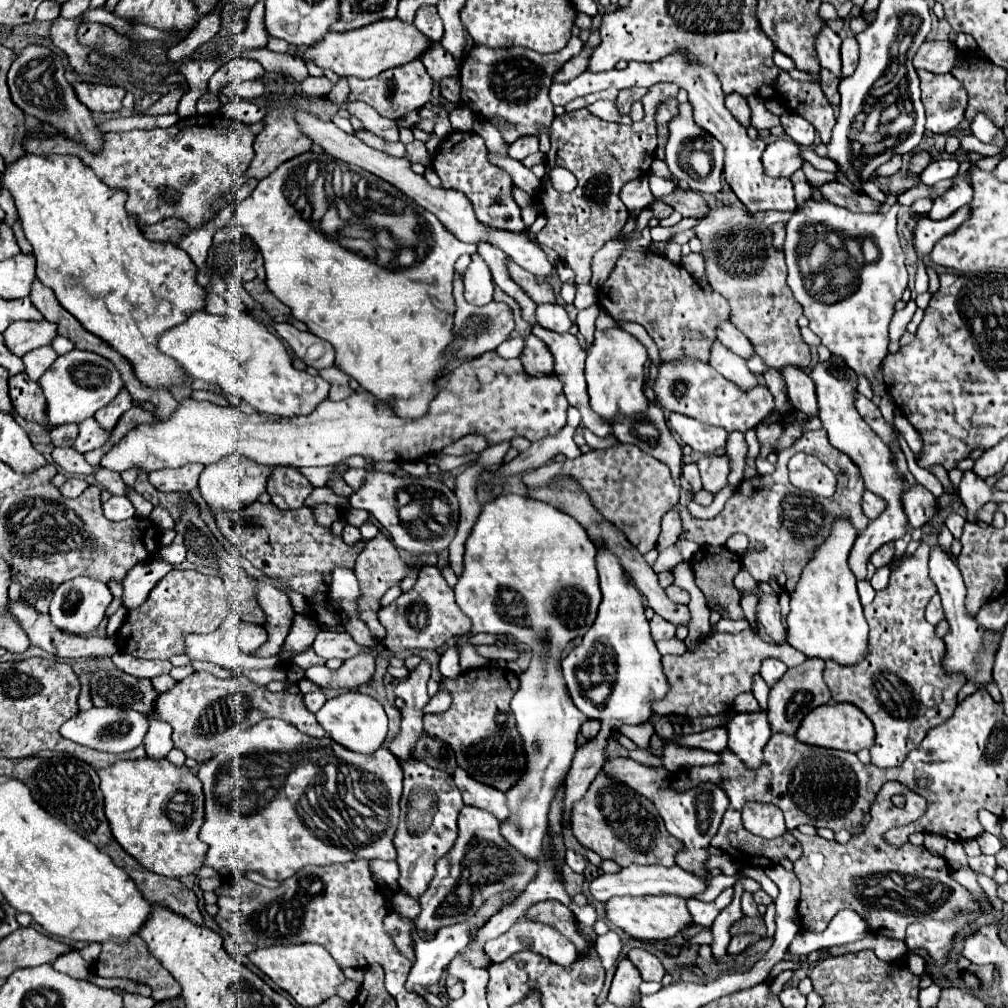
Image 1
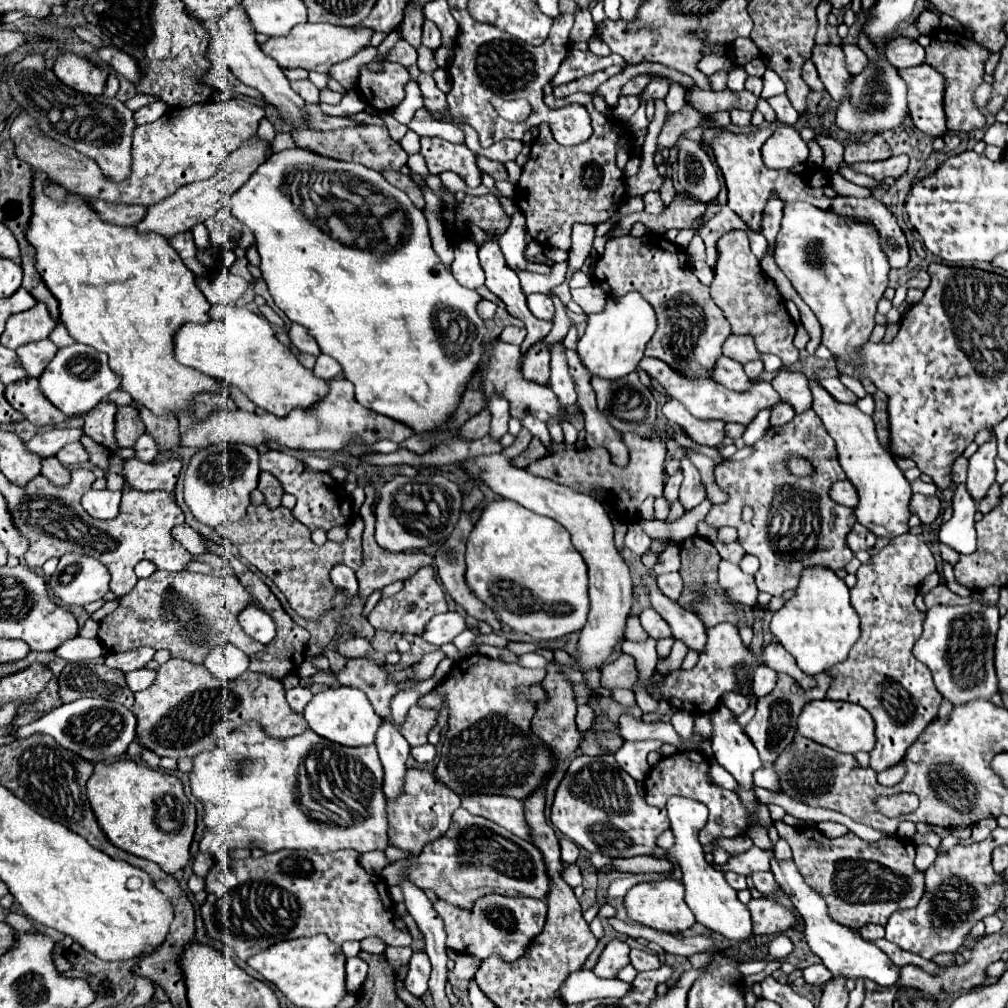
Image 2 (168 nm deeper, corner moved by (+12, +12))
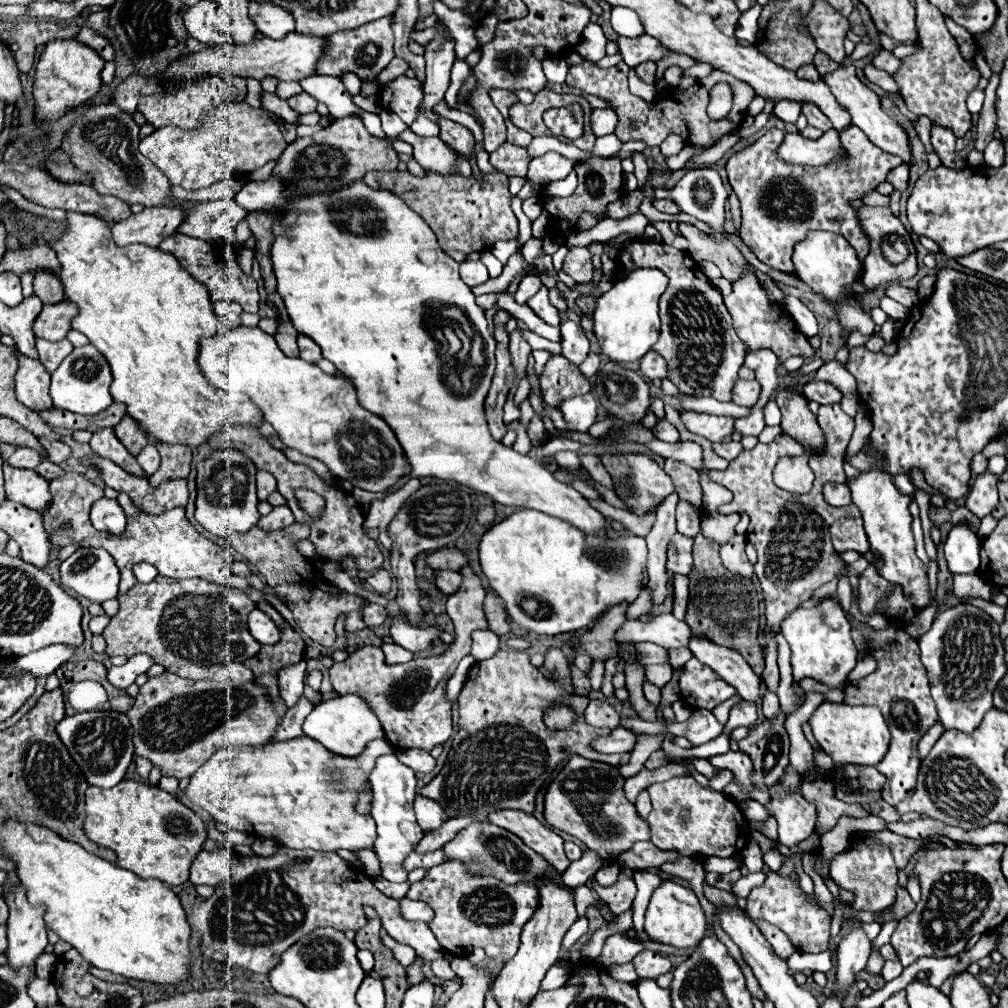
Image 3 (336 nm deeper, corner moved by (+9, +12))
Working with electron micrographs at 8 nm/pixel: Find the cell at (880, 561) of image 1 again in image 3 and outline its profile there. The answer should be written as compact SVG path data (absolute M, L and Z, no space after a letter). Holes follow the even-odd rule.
M861 518L837 520L829 530L831 530L833 548L837 548L837 552L845 552L845 550L855 550L859 554L869 552L869 542Z

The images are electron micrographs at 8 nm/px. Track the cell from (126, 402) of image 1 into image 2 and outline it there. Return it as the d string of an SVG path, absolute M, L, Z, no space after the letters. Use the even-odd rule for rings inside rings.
M102 400L100 404L96 404L90 412L86 412L82 416L84 418L84 434L110 450L116 450L114 414L116 414L116 406L108 400Z

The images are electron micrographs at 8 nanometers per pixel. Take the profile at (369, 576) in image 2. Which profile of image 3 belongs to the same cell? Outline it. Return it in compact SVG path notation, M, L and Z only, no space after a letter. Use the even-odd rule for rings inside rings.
M443 548L429 554L427 562L433 570L459 570L469 564L469 558L457 548Z

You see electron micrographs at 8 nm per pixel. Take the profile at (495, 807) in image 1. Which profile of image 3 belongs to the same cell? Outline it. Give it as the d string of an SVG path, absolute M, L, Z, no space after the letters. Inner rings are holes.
M501 810L489 814L489 818L493 824L517 834L531 850L535 850L549 864L553 864L559 874L563 874L569 868L571 862L563 852L563 838L553 828L545 828L533 814Z

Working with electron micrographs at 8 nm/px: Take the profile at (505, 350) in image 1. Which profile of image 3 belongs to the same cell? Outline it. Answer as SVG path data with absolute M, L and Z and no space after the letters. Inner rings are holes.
M523 330L523 336L525 336L525 340L529 342L531 350L547 350L547 352L551 352L551 354L561 354L561 346L555 344L555 342L549 342L549 340L545 340L545 338L541 338L541 336L529 332L529 330Z

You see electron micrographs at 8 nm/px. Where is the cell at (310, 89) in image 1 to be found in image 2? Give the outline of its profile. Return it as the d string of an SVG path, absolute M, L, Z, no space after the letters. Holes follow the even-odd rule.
M306 78L306 80L294 80L292 82L292 88L310 104L316 104L318 102L318 88Z

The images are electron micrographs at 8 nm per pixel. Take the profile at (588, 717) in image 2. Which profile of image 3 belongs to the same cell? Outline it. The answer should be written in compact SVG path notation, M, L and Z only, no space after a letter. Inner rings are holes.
M591 700L585 710L585 720L597 728L617 728L619 714L607 700Z

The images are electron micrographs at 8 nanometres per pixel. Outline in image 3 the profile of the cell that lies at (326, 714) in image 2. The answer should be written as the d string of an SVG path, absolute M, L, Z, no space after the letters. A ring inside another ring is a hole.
M335 696L327 702L321 702L313 708L313 712L305 718L303 724L303 732L305 736L317 740L319 744L323 744L325 748L329 748L329 752L339 754L339 756L359 756L369 740L375 738L385 738L385 732L381 732L381 724L377 720L377 716L373 716L369 712L369 706L359 698L359 696Z

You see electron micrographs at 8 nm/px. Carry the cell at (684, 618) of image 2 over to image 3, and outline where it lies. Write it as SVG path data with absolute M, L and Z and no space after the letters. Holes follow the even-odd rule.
M695 636L689 642L689 650L693 652L693 656L699 662L707 664L721 678L725 678L727 684L731 684L743 700L747 700L747 702L759 700L761 678L755 676L755 672L747 666L747 662L743 660L743 656L739 652L721 648L707 638L695 638Z

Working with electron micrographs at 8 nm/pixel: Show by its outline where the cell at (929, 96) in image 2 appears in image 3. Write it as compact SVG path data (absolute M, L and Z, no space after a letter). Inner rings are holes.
M935 128L931 130L931 144L937 152L937 156L941 158L941 164L953 170L965 170L967 162L963 158L959 158L957 150L955 150L955 136L953 132L949 132L947 128Z

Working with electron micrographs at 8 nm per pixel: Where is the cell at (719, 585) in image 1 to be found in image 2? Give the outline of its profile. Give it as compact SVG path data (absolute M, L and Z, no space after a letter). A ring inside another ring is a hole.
M690 536L684 542L680 542L680 556L682 556L682 566L680 566L680 576L684 580L684 590L678 598L678 604L694 614L706 624L706 628L720 624L720 622L730 622L734 626L752 626L754 614L748 606L736 606L732 600L726 600L722 596L722 588L718 588L718 562L720 554L716 548L702 536Z

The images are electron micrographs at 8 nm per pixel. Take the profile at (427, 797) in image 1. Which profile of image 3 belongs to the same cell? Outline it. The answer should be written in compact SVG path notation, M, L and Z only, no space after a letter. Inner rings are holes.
M417 796L413 806L415 806L415 814L417 814L417 820L419 820L421 828L437 830L445 822L443 808L437 802L433 802L429 798L423 798L423 796Z

